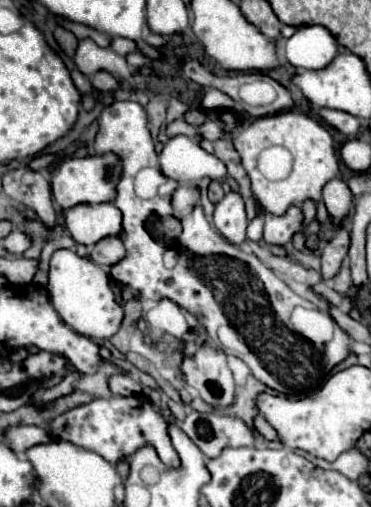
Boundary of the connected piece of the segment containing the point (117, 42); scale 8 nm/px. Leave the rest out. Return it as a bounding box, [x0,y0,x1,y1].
[111,37,137,55]

